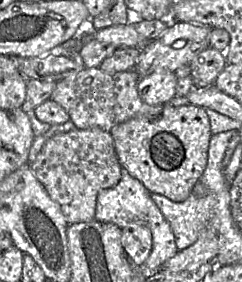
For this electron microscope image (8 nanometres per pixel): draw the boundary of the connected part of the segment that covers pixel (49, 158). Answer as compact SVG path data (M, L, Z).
M99 128L75 129L51 137L29 167L49 197L60 205L68 225L95 219L98 193L116 186L123 169L111 132Z

